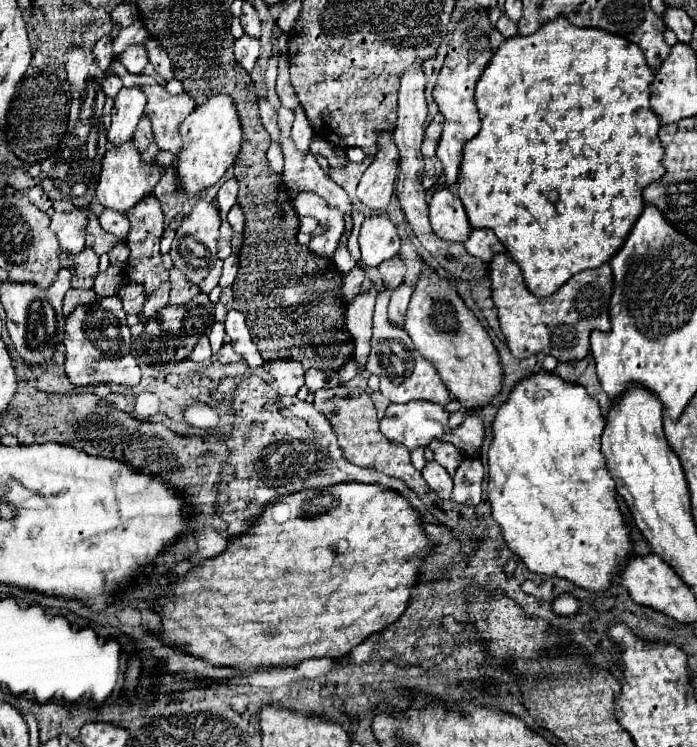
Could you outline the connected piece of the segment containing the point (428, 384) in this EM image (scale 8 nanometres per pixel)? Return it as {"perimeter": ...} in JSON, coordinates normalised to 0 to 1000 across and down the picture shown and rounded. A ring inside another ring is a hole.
{"perimeter":[[[555,427],[538,430],[535,454],[532,454],[532,475],[527,486],[527,497],[547,507],[547,526],[564,539],[584,539],[590,534],[610,534],[630,542],[641,542],[647,537],[641,518],[636,515],[624,489],[613,483],[593,462],[590,451],[581,440],[564,438]]]}

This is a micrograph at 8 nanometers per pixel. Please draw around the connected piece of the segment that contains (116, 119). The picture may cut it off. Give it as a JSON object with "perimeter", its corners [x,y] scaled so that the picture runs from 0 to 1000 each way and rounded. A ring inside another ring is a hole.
{"perimeter":[[[176,116],[171,127],[165,130],[165,143],[162,143],[162,165],[154,178],[154,186],[159,194],[179,191],[182,186],[191,183],[191,175],[205,154],[208,146],[208,124],[202,116]]]}

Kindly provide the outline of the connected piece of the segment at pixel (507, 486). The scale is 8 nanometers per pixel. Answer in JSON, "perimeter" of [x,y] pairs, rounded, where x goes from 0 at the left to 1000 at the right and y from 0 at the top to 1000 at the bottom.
{"perimeter":[[[773,497],[742,513],[730,537],[716,545],[702,601],[702,673],[727,732],[747,746],[759,764],[813,775],[842,791],[874,788],[879,772],[908,746],[902,708],[882,665],[882,644],[862,606],[868,566],[859,539],[834,515],[808,513],[793,499]]]}

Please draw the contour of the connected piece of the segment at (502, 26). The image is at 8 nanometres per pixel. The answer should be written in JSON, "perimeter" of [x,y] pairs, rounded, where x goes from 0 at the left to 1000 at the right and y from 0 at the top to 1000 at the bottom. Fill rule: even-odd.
{"perimeter":[[[725,17],[716,23],[716,28],[710,31],[713,41],[727,52],[727,50],[739,50],[742,47],[742,31],[736,31]]]}

